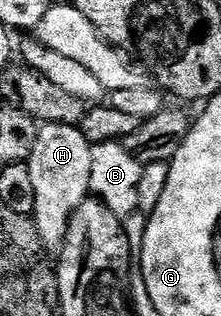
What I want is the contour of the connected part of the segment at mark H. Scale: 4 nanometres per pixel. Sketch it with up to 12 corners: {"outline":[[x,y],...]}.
{"outline":[[48,122],[28,165],[32,217],[61,251],[72,212],[91,193],[92,143]]}

